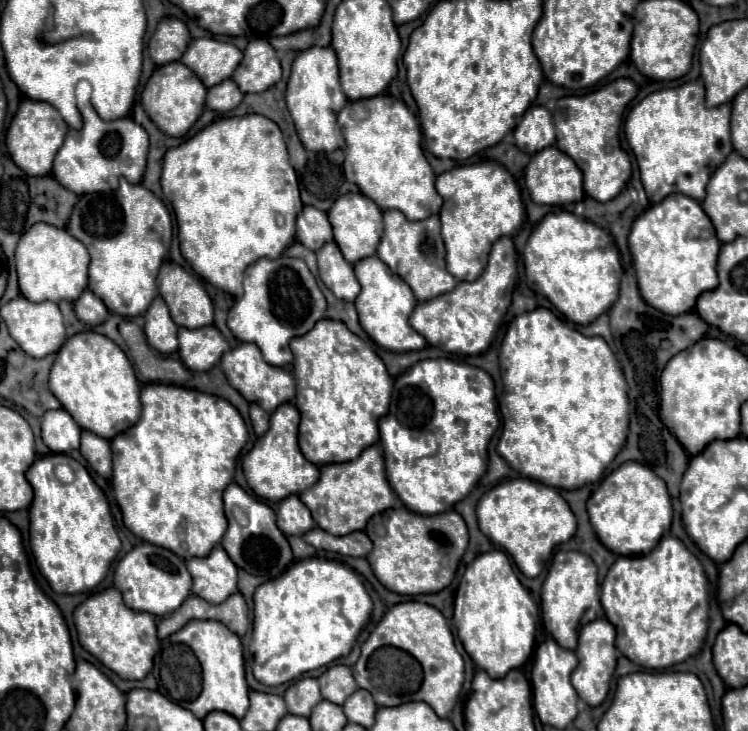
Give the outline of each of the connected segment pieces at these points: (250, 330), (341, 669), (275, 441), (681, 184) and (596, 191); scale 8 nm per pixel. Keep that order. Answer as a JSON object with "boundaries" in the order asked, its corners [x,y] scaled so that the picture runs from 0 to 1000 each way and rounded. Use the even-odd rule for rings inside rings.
{"boundaries":[[[[350,353],[329,367],[325,393],[325,405],[314,412],[305,427],[305,449],[321,468],[345,471],[358,498],[374,503],[390,498],[393,487],[385,468],[393,460],[406,460],[414,454],[414,449],[420,449],[436,427],[436,408],[425,394],[422,380],[401,353]]],[[[460,908],[441,911],[425,927],[425,936],[428,936],[430,955],[441,958],[444,963],[452,963],[452,966],[457,966],[463,960],[463,955],[479,944],[479,938],[471,927],[471,917]]],[[[374,553],[361,569],[358,591],[350,599],[345,599],[340,613],[326,624],[324,643],[332,665],[340,670],[342,679],[372,687],[380,684],[382,679],[401,676],[404,670],[422,662],[428,640],[404,624],[398,610],[398,580],[401,580],[398,558],[393,553]]],[[[930,109],[904,120],[872,126],[842,150],[834,170],[834,183],[850,213],[856,244],[869,276],[880,279],[885,271],[904,263],[936,276],[944,271],[944,252],[955,238],[955,230],[960,230],[960,224],[965,224],[965,219],[971,219],[979,208],[976,148],[976,142],[944,148],[941,115]]],[[[826,107],[807,120],[781,131],[754,131],[738,153],[743,172],[743,200],[751,202],[778,230],[781,257],[797,276],[816,276],[829,265],[842,244],[842,213],[829,202],[826,181],[842,137],[850,131],[850,115],[842,107]]]]}

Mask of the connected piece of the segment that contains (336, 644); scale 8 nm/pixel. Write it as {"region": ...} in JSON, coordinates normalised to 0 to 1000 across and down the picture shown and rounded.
{"region":[[[430,763],[396,766],[377,788],[348,799],[340,810],[338,824],[337,884],[333,885],[340,889],[336,911],[340,927],[356,938],[382,936],[414,917],[439,911],[447,903],[465,897],[481,862],[497,840],[497,821],[481,785],[457,769]]]}

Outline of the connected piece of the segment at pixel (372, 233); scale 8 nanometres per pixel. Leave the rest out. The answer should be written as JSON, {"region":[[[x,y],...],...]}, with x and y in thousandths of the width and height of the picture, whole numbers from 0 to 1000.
{"region":[[[481,263],[460,265],[447,276],[447,282],[439,290],[439,298],[447,312],[447,331],[452,334],[457,350],[468,361],[476,361],[479,356],[503,347],[503,337],[505,337],[513,309],[511,309],[511,287],[500,279],[500,274],[495,274],[492,268],[484,268]]]}

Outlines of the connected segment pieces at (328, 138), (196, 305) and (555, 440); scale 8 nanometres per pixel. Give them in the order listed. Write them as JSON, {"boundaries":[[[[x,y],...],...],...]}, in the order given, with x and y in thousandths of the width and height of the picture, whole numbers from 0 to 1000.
{"boundaries":[[[[417,63],[401,71],[390,88],[390,101],[382,123],[382,142],[393,164],[396,181],[404,197],[420,208],[447,208],[460,202],[457,181],[449,167],[449,156],[463,145],[465,134],[460,131],[452,112],[452,79],[444,66]]],[[[222,356],[210,378],[213,402],[227,421],[230,438],[243,449],[283,443],[283,410],[265,380],[235,358]]],[[[717,421],[711,427],[701,427],[695,432],[690,432],[679,451],[676,460],[671,465],[671,476],[668,476],[668,509],[671,509],[671,525],[674,525],[674,542],[668,547],[668,564],[671,564],[671,596],[666,605],[666,621],[698,651],[706,651],[711,657],[719,657],[730,665],[746,668],[746,670],[770,670],[778,668],[783,662],[797,662],[810,637],[824,627],[824,621],[832,616],[834,605],[837,605],[837,594],[840,594],[840,531],[837,531],[837,520],[832,514],[832,506],[826,501],[824,487],[818,484],[816,473],[807,468],[807,462],[802,460],[781,460],[773,451],[767,451],[759,440],[749,438],[743,430],[738,430],[730,421]]]]}

